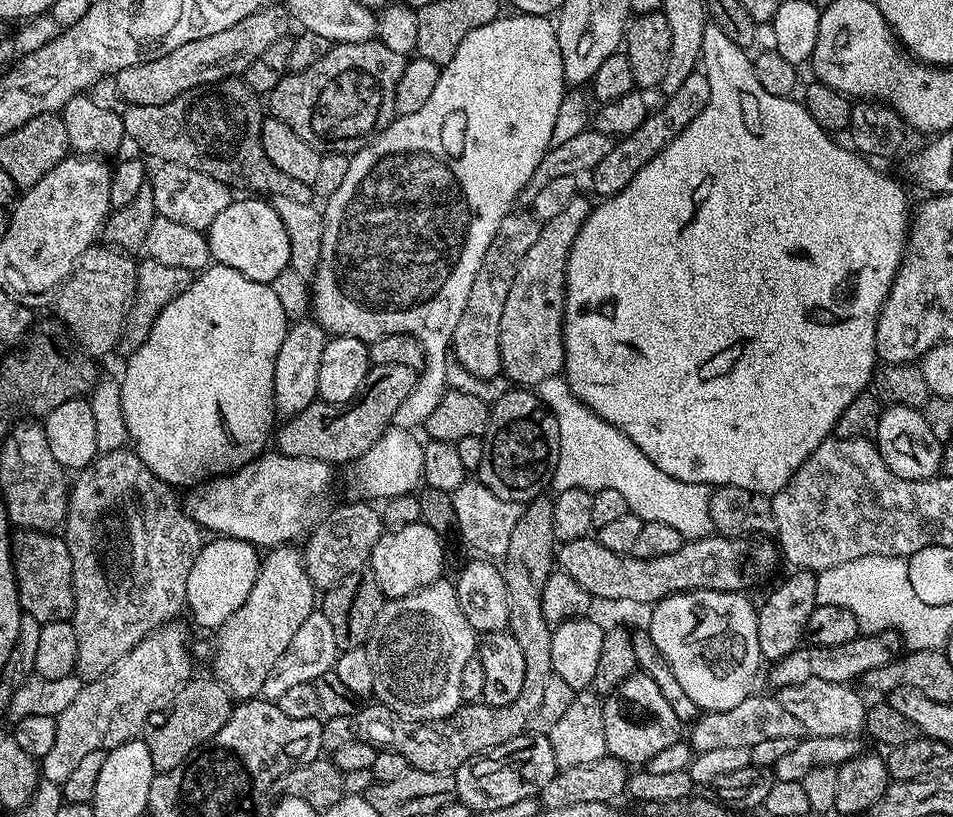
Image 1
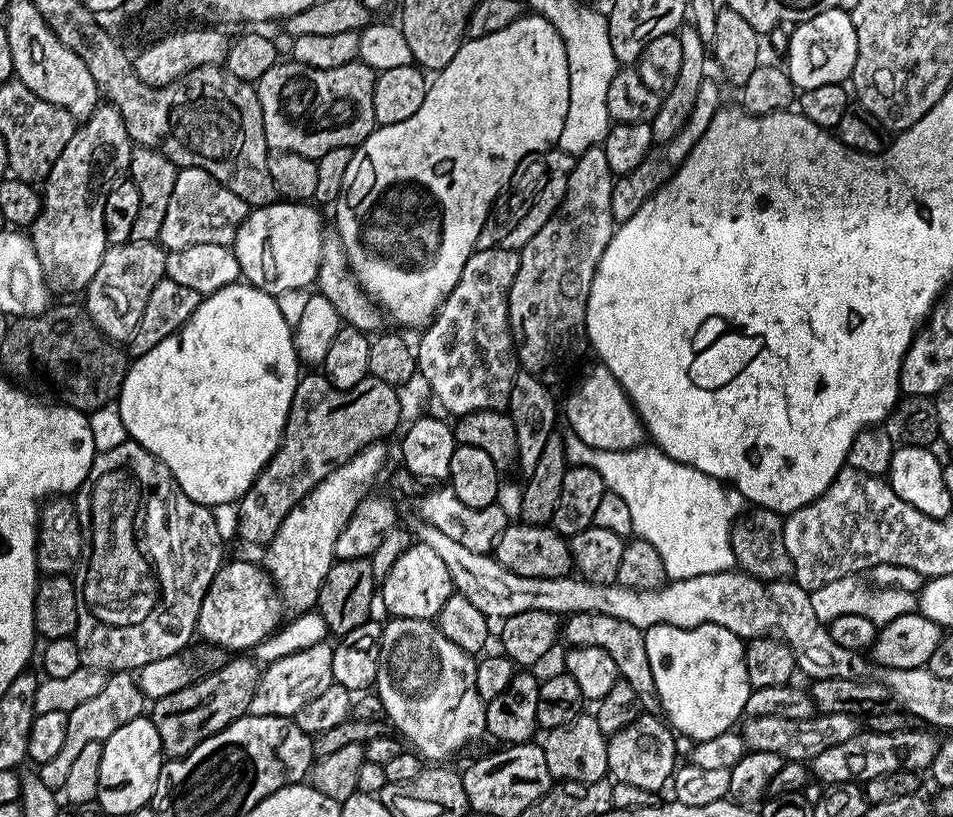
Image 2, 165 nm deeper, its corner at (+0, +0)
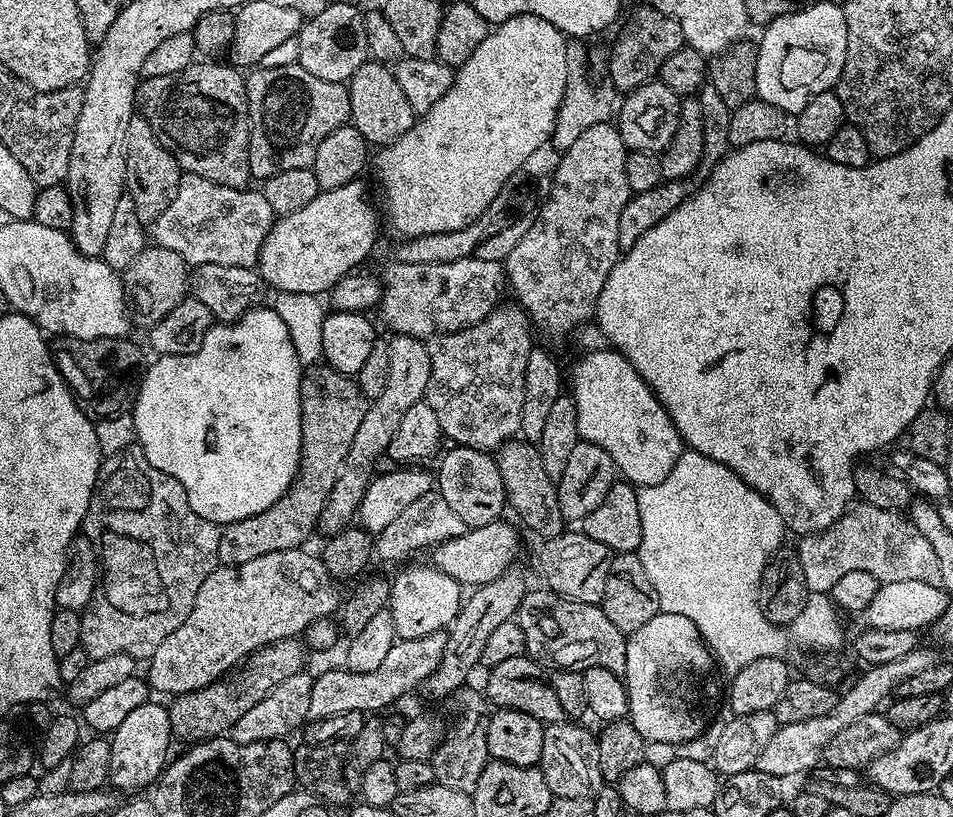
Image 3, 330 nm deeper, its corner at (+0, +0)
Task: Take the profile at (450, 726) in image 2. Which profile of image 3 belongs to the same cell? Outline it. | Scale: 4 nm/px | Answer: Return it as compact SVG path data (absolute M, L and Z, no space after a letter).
M465 686L455 693L454 700L460 703L460 717L453 722L452 728L450 724L431 759L436 783L450 786L450 790L462 790L469 794L474 790L478 778L482 778L482 770L490 759L486 746L486 733L488 733L486 717L489 715L490 708L485 697L477 689L476 692L472 686Z

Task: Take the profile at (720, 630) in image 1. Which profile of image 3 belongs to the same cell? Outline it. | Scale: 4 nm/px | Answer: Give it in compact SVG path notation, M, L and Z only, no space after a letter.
M661 612L646 626L638 626L628 636L626 646L626 670L622 679L628 687L628 715L634 730L642 734L649 745L652 744L684 744L692 740L704 728L704 716L700 713L700 691L704 688L704 679L714 669L712 651L704 643L702 634L690 618L682 618L682 614Z

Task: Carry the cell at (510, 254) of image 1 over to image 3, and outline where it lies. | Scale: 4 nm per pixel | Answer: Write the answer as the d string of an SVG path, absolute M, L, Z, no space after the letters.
M508 303L494 309L474 326L461 332L441 332L427 341L430 382L426 382L424 400L432 407L434 414L438 414L440 431L447 439L448 436L452 439L453 445L491 453L520 431L522 398L526 394L526 358L530 358L534 347L534 328L523 308Z

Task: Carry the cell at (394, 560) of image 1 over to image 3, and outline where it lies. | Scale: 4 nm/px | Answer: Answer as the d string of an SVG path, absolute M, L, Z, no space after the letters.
M424 562L413 568L402 569L396 577L391 577L390 583L387 607L390 614L394 614L394 630L399 639L426 638L426 634L442 632L452 627L454 618L460 612L462 585L450 578L450 574L442 574L442 570Z

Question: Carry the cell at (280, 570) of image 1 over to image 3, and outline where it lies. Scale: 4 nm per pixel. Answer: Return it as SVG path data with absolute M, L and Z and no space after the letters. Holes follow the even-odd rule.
M393 335L387 341L390 354L390 374L386 381L386 390L378 394L378 398L371 401L354 433L354 442L350 442L350 450L346 454L340 473L336 475L334 490L330 490L330 498L320 515L319 527L325 528L325 533L340 532L349 527L357 519L360 503L368 489L368 483L377 475L376 463L388 451L394 434L398 434L398 426L402 423L406 410L410 406L424 400L426 382L430 382L430 354L427 343L416 336ZM392 339L392 340L391 340Z

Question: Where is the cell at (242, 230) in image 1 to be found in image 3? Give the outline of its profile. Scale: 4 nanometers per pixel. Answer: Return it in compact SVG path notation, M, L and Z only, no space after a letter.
M359 179L346 186L322 190L314 202L306 202L302 210L279 217L260 251L258 271L265 285L276 292L290 294L331 293L332 287L349 275L376 244L376 235L382 228L378 208L372 205Z

